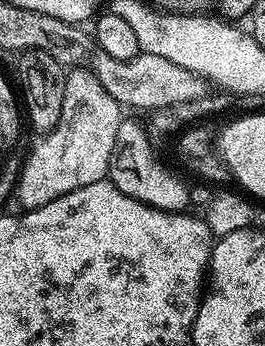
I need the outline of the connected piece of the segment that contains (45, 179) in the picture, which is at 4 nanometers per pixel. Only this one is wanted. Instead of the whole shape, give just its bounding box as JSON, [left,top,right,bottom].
[16,70,122,209]

